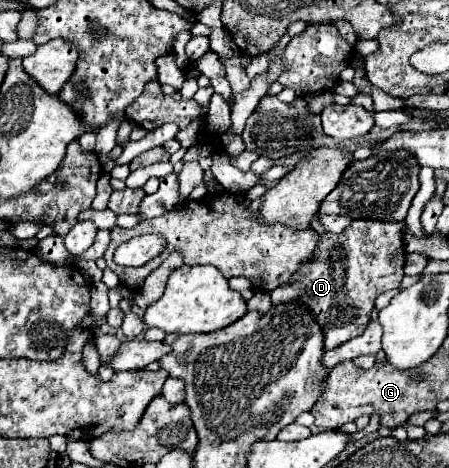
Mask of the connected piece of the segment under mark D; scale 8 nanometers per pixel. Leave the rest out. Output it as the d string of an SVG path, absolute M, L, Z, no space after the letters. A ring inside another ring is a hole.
M353 220L341 234L325 234L319 240L315 260L295 272L289 284L271 292L273 304L301 302L307 304L315 320L325 332L325 348L331 350L343 342L361 336L371 322L375 298L387 290L399 288L403 278L403 238L401 224L387 224L377 220Z

